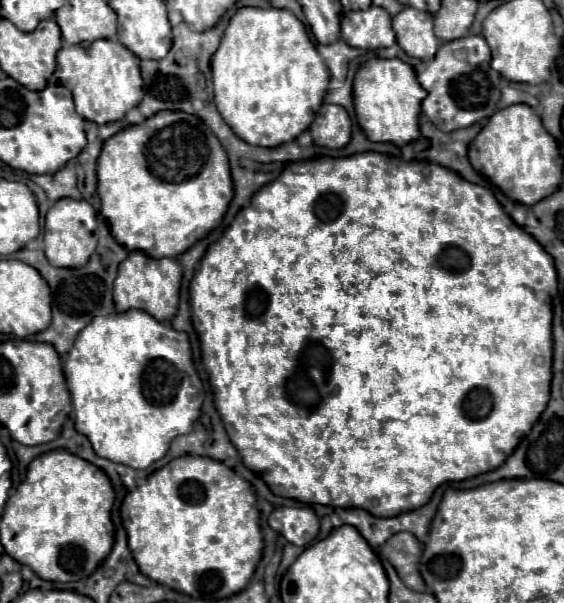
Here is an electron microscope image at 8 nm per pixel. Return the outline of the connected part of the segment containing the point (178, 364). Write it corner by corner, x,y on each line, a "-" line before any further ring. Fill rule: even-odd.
130,310
116,316
96,316
74,342
64,362
64,376
76,412
76,430
92,442
98,456
136,470
160,460
172,438
188,434
200,416
204,390
192,366
192,346
186,332
154,320
148,312

